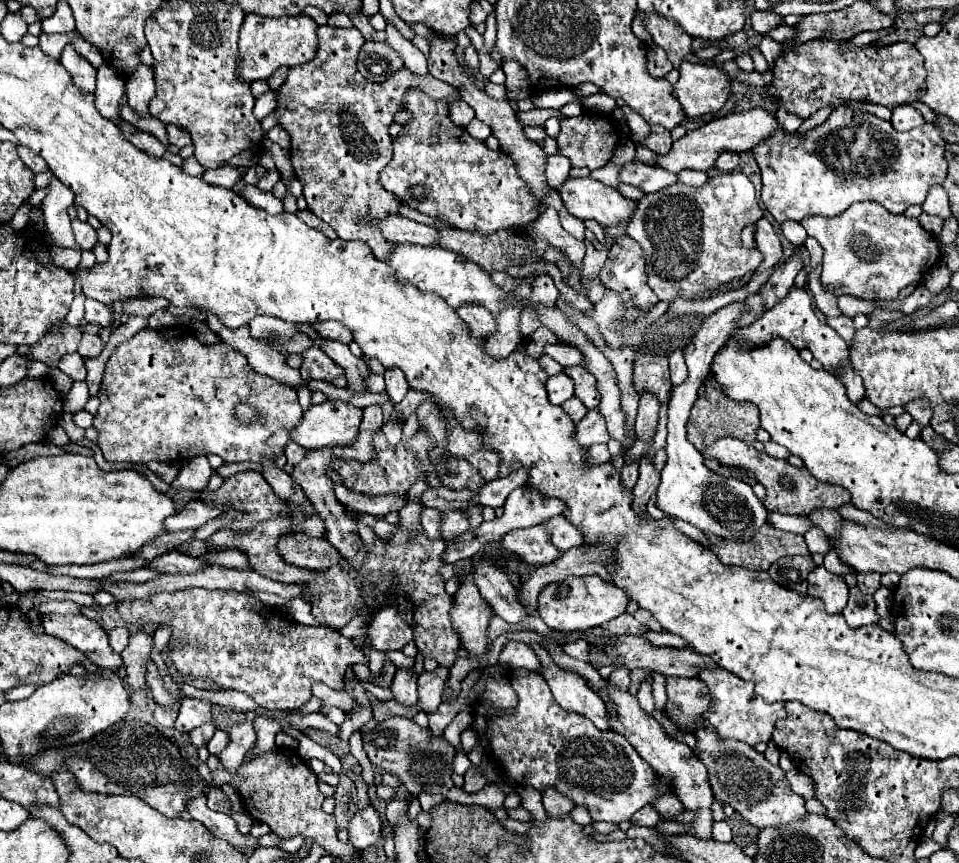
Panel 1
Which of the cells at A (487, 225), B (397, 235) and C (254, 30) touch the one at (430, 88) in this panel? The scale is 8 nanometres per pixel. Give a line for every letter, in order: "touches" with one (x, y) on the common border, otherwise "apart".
A: touches (383, 169)
B: touches (384, 236)
C: touches (316, 51)

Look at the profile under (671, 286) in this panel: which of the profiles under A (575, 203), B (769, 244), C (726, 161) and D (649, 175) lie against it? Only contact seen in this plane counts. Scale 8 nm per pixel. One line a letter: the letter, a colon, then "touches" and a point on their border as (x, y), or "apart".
A: touches (632, 216)
B: touches (761, 256)
C: touches (728, 172)
D: touches (663, 189)

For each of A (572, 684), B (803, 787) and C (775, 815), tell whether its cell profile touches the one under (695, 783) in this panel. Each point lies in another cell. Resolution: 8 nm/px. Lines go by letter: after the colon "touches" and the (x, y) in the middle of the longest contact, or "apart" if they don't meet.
A: touches (606, 709)
B: apart
C: touches (707, 772)

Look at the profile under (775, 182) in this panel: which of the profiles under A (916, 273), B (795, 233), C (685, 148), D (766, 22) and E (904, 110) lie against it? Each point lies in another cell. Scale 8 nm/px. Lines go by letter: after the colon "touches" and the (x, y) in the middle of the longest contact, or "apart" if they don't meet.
A: touches (850, 206)
B: touches (791, 219)
C: touches (765, 139)
D: apart
E: touches (905, 130)

